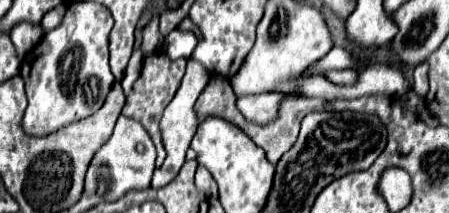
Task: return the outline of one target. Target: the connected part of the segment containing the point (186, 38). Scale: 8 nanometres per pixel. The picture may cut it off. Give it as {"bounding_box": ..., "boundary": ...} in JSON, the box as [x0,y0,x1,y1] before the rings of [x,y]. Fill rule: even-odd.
{"bounding_box":[166,29,196,59],"boundary":[[[174,29],[166,35],[166,53],[170,59],[190,59],[192,49],[196,49],[196,37],[192,33]]]}

